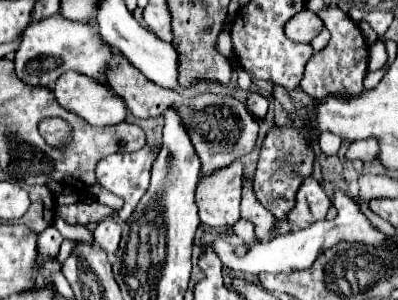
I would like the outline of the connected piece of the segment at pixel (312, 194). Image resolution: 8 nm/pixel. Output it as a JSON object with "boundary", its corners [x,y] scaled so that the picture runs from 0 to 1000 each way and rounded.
{"boundary":[[[779,590],[759,610],[759,630],[749,637],[749,677],[729,703],[724,737],[739,757],[784,750],[789,737],[804,737],[819,723],[819,703],[829,683],[834,677],[829,677],[824,650],[814,643],[809,617],[789,590]]]}

